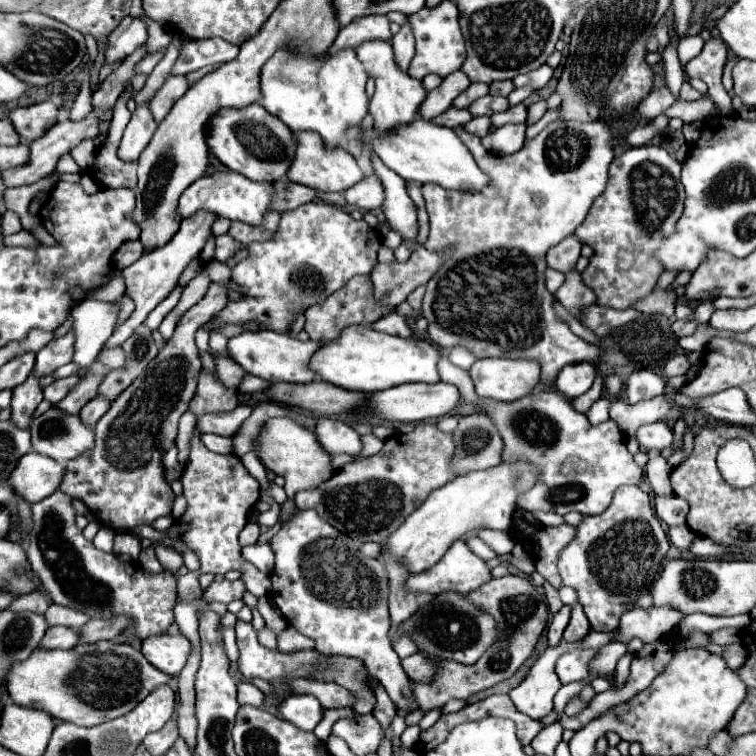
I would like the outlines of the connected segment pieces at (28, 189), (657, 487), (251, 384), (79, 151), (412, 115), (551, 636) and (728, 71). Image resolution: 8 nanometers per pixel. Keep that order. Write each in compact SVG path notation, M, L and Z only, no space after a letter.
M58 170L54 172L54 176L46 176L46 178L38 180L38 182L34 182L34 184L28 184L28 186L8 188L4 192L6 208L18 212L18 216L22 220L22 226L26 230L30 230L34 226L34 222L36 222L36 216L30 216L30 212L28 212L28 206L32 202L32 196L36 196L40 190L52 190L56 186L56 182L52 182L52 180L56 180L56 176L60 176Z
M640 448L640 452L644 452L646 456L648 456L648 464L646 464L646 478L648 478L648 482L652 484L652 490L656 492L656 494L666 494L666 496L672 496L674 492L672 492L672 488L670 488L670 480L668 480L668 476L670 476L670 466L668 466L668 462L660 456L660 452L658 450L654 450L654 448Z
M244 374L238 390L240 390L240 392L248 392L248 394L252 394L252 392L262 392L262 388L266 388L266 384L268 384L268 382L262 380L262 378L256 378L256 376L252 376L252 374Z
M82 140L72 152L70 156L76 160L76 164L80 166L80 170L88 170L90 164L94 164L94 156L96 156L96 146L92 140Z
M366 40L358 46L358 60L364 64L370 78L376 82L376 92L370 100L370 114L374 116L374 130L376 132L388 132L396 124L408 124L416 120L418 106L422 104L426 90L422 88L420 80L410 78L408 74L398 72L398 66L394 64L394 54L390 48L390 42L386 40Z
M562 606L558 614L554 614L550 626L548 626L548 648L556 648L562 640L562 632L570 620L570 606Z
M738 57L730 58L730 60L726 62L726 66L724 66L722 83L727 91L732 90L733 88L732 68L734 67L734 64L736 64L736 62L738 61L739 61Z

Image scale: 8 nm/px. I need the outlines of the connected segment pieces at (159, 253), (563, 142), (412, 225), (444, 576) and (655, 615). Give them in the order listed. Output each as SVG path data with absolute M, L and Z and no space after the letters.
M200 212L198 216L190 216L190 218L184 218L182 220L182 224L180 224L180 230L176 232L176 236L166 244L166 246L162 246L162 248L156 248L156 250L152 250L150 254L144 254L140 260L136 260L132 266L128 266L128 268L124 268L124 270L114 270L112 274L110 274L110 278L116 278L116 276L120 276L120 278L124 278L124 284L126 284L126 294L134 300L134 304L136 304L136 310L132 312L132 316L124 322L124 324L120 324L120 326L116 326L114 328L114 332L112 332L112 336L106 340L106 344L104 344L104 350L106 348L116 348L116 346L120 346L126 338L130 338L130 334L146 320L146 316L176 288L176 284L178 284L178 280L180 280L180 276L182 276L182 272L186 270L186 266L194 260L194 256L198 258L198 254L202 252L202 248L204 248L204 244L206 244L206 240L212 236L212 224L214 224L214 216L210 216L208 212Z
M556 120L552 124L548 124L534 140L530 140L522 150L518 150L516 154L508 154L508 156L498 156L498 154L492 154L488 150L484 150L482 142L478 136L466 132L462 126L454 128L454 132L460 136L460 140L468 146L468 150L472 152L476 164L480 166L480 170L484 174L488 174L490 182L484 190L480 192L460 192L460 190L446 190L438 184L424 184L422 186L422 194L424 194L424 200L426 200L426 212L428 212L428 218L430 218L430 236L426 240L426 248L434 248L436 252L444 252L444 250L450 250L450 256L446 258L446 262L438 268L438 272L428 280L426 284L426 294L422 298L422 316L428 320L428 336L430 336L430 342L432 344L438 344L438 346L446 346L446 348L452 348L452 346L462 346L466 350L470 350L474 356L478 358L510 358L510 360L536 360L542 368L542 378L540 378L540 384L550 384L556 380L558 372L562 366L566 364L578 364L578 362L590 362L594 366L598 366L598 360L602 358L602 348L596 348L594 344L588 344L586 340L578 338L576 334L572 334L572 330L568 328L568 324L556 316L554 312L554 294L548 292L546 284L544 284L544 272L548 268L546 264L546 252L556 246L558 242L562 242L566 236L574 234L574 230L582 224L582 220L586 218L588 210L590 210L590 204L594 202L596 196L600 196L606 188L606 182L608 182L608 164L610 160L614 158L614 146L618 142L618 132L604 124L604 122L564 122L564 120Z
M376 156L372 158L372 166L374 172L380 176L382 184L384 184L384 192L386 192L386 200L382 204L382 210L386 214L386 220L390 222L392 230L398 230L402 234L402 238L408 240L410 248L416 248L416 206L410 200L410 196L406 194L406 182L392 172L390 168L386 168Z
M458 540L448 548L448 552L438 564L410 576L406 586L408 590L428 594L446 592L450 588L466 594L492 580L490 570L492 568L482 558L478 558L464 542Z
M654 606L654 608L634 608L622 614L620 618L620 642L628 642L632 638L640 638L642 642L654 642L658 636L664 636L672 632L680 622L684 620L684 614L670 608L670 606Z

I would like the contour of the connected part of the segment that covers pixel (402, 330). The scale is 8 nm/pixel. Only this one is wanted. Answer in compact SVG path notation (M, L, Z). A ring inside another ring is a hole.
M396 312L392 316L380 318L378 322L372 324L372 328L378 330L378 332L386 332L386 334L392 334L392 336L400 336L400 338L410 338L412 336L412 332L408 330L404 318L400 314L396 314Z

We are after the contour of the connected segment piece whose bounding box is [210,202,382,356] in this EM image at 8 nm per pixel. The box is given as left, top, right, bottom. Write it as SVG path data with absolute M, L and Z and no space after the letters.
M310 202L310 204L298 206L298 208L292 210L292 212L284 212L284 214L282 214L282 220L280 220L278 236L274 236L274 240L270 240L270 242L266 242L266 244L250 244L250 246L248 246L248 256L246 256L244 260L240 260L236 266L232 266L232 280L234 280L236 284L240 284L240 288L242 288L242 300L236 300L236 302L230 300L230 302L212 318L212 326L214 326L214 330L210 332L210 348L212 348L212 352L218 352L218 354L222 354L222 356L228 356L228 352L226 352L226 336L218 332L218 328L224 326L224 324L258 322L264 330L272 330L272 332L280 332L280 334L288 334L288 336L290 336L290 334L292 334L292 326L294 326L294 322L296 322L296 318L298 318L298 314L300 314L302 310L306 310L306 308L310 308L310 306L314 306L314 304L324 302L330 294L334 294L338 288L342 288L352 276L356 276L356 274L370 274L370 272L372 272L374 264L378 262L378 260L376 260L376 254L378 254L380 242L382 242L382 238L378 236L378 232L376 232L374 228L370 228L364 220L354 220L348 212L344 212L344 208L334 206L334 204Z

